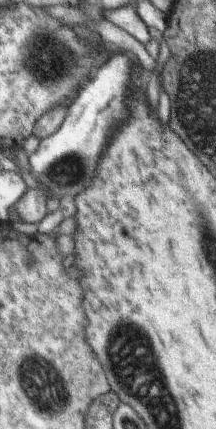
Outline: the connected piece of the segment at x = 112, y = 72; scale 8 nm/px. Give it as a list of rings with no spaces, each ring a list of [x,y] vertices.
[[[112,52],[105,64],[81,87],[81,93],[71,105],[69,117],[65,119],[61,129],[41,139],[38,149],[29,156],[29,173],[53,200],[63,197],[75,199],[80,196],[83,188],[91,185],[89,181],[95,173],[95,161],[105,145],[105,139],[109,137],[111,129],[129,115],[123,97],[127,95],[130,98],[133,93],[135,64],[136,61],[129,52]]]

